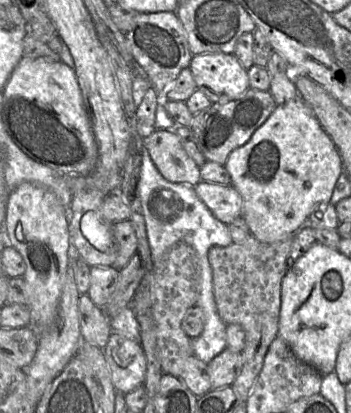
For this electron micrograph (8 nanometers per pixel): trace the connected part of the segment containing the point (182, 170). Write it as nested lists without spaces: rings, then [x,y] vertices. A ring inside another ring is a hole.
[[[156,129],[144,139],[144,148],[166,180],[193,186],[201,181],[200,167],[188,156],[173,129]]]

